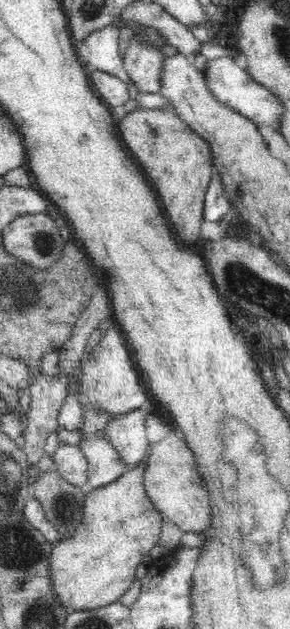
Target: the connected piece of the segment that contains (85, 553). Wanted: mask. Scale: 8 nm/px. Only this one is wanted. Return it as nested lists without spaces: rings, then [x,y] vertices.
[[[141,460],[113,483],[94,490],[88,489],[81,525],[73,531],[73,535],[53,544],[53,551],[49,555],[50,589],[66,610],[95,610],[119,601],[136,579],[135,571],[141,565],[141,559],[158,545],[161,525],[165,521],[145,493],[144,471],[145,460]]]

